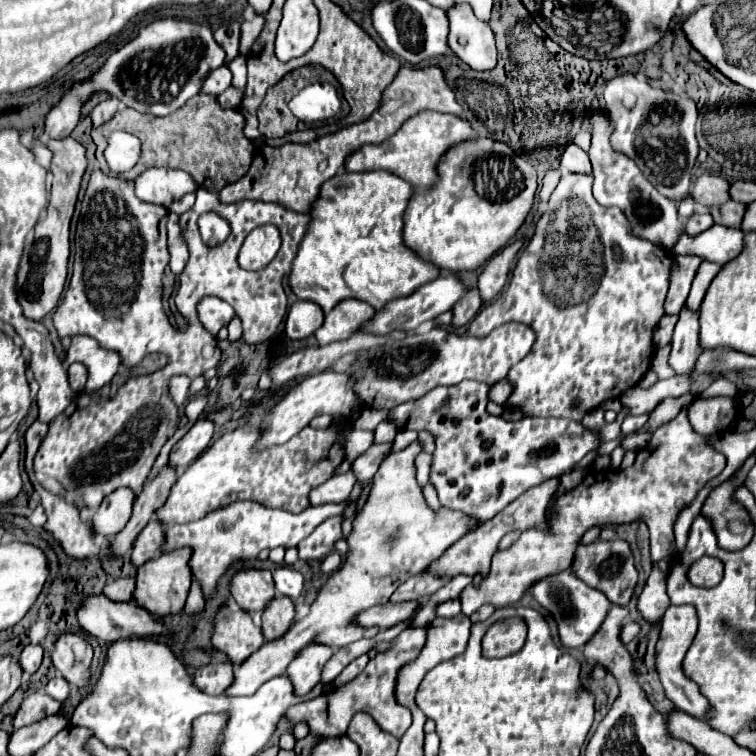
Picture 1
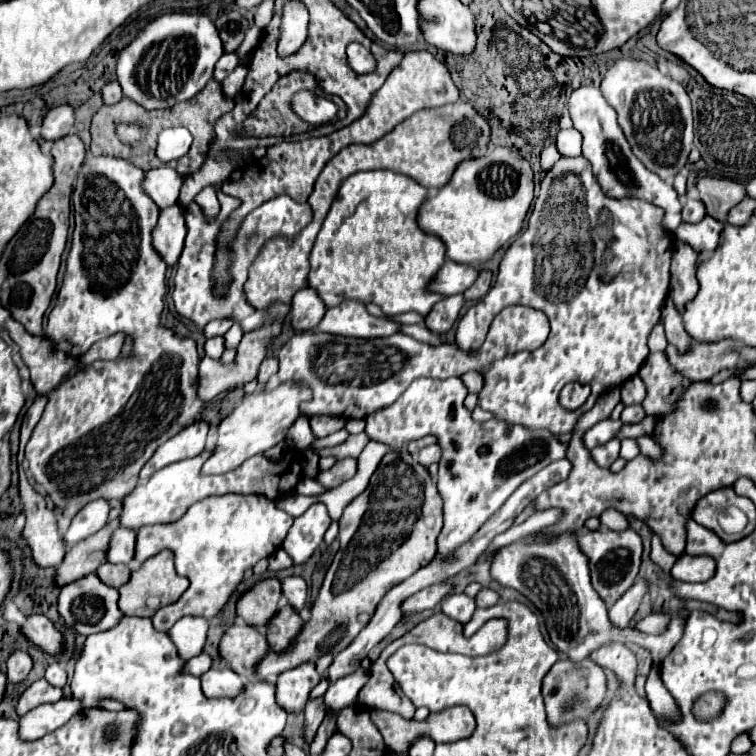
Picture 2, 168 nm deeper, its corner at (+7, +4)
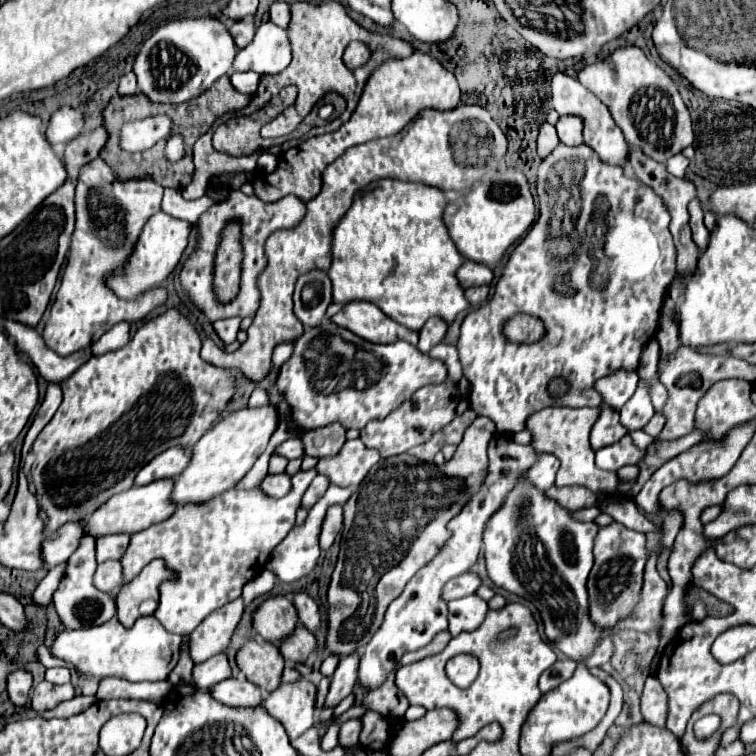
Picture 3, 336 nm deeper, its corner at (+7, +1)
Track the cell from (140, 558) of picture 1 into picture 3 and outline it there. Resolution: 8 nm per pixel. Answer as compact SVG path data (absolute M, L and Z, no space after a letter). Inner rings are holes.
M109 534L97 538L97 562L119 560L129 546L129 534Z

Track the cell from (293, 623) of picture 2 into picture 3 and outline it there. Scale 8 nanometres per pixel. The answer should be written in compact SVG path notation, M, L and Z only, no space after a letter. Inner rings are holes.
M297 628L295 634L281 644L281 654L289 662L307 662L315 648L317 648L315 636L309 634L309 630L305 628Z

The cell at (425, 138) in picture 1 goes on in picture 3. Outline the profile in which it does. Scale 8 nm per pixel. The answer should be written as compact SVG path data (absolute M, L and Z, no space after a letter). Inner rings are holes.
M461 104L453 110L421 110L421 114L403 130L399 132L395 138L389 140L371 140L359 146L349 148L341 158L337 158L337 162L329 164L325 174L323 174L323 188L321 194L313 200L307 202L307 214L303 216L303 220L287 230L275 230L267 242L265 242L265 254L269 258L269 264L265 268L265 272L258 278L258 287L261 290L261 306L259 306L256 316L252 324L247 329L247 339L237 350L227 354L223 348L219 348L211 338L203 340L203 348L201 348L201 358L207 362L213 362L215 366L229 366L229 368L239 368L249 380L259 382L261 378L265 378L269 366L271 366L271 354L275 350L277 344L285 342L285 340L295 340L303 334L303 326L301 322L295 318L293 314L293 288L295 288L295 280L305 274L307 270L313 268L321 268L321 270L329 270L329 262L331 262L331 244L333 244L333 228L337 226L337 222L347 214L347 210L353 204L355 194L369 182L381 180L381 178L397 178L397 180L411 180L411 182L423 182L429 186L437 186L441 190L461 190L467 192L475 180L481 178L481 170L487 166L487 158L491 158L495 154L495 146L499 146L495 142L495 138L503 138L507 144L507 138L503 134L503 130L499 128L499 124L491 118L491 114L479 106L479 104Z

